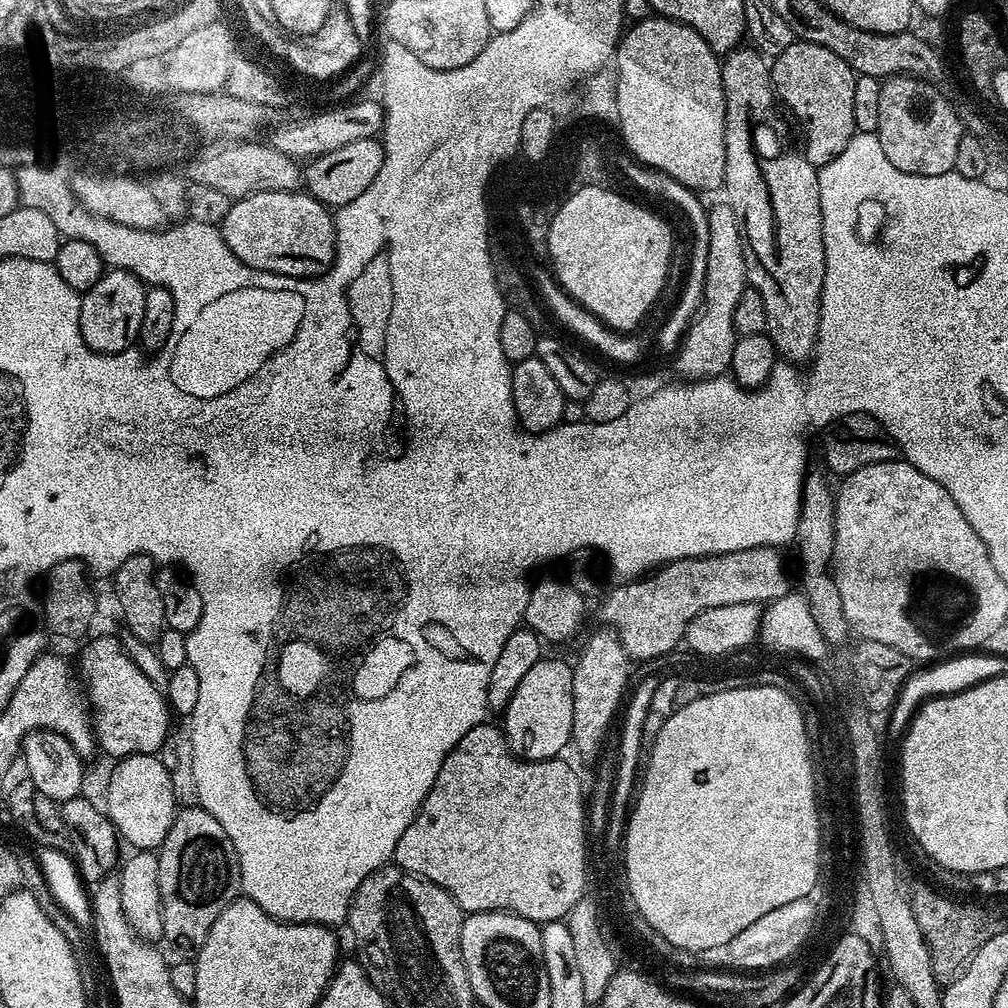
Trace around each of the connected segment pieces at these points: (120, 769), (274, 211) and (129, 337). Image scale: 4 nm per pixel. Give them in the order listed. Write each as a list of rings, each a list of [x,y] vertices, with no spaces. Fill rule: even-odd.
[[[159,755],[125,756],[117,759],[112,773],[106,776],[103,807],[125,845],[133,844],[136,850],[156,850],[166,838],[176,818],[176,788],[172,785],[173,773],[163,765]]]
[[[307,191],[266,192],[250,194],[248,197],[233,199],[223,224],[219,225],[220,234],[226,246],[243,264],[254,270],[273,272],[279,276],[298,276],[311,278],[321,276],[332,267],[336,259],[336,222],[329,205],[315,200]]]
[[[124,268],[107,269],[80,301],[80,329],[83,340],[98,353],[120,353],[139,339],[145,314],[147,287],[133,272]]]

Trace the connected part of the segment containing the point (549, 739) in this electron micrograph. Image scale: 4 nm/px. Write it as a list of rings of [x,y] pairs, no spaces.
[[[542,658],[518,682],[518,690],[510,698],[508,707],[502,713],[502,731],[508,741],[508,747],[517,756],[525,760],[550,760],[561,755],[564,747],[569,747],[574,726],[574,690],[572,689],[573,665],[564,660]]]

